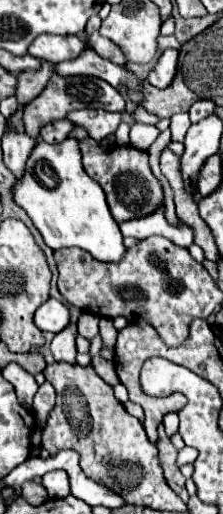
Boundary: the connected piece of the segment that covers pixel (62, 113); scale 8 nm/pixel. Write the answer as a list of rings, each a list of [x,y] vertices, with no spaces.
[[[53,75],[51,81],[47,83],[47,87],[43,89],[43,93],[25,107],[25,117],[23,117],[25,133],[33,139],[39,139],[43,125],[47,125],[51,121],[57,121],[57,119],[63,119],[63,117],[67,117],[67,113],[71,113],[75,109],[87,109],[87,107],[107,109],[107,111],[123,111],[125,109],[125,99],[121,97],[121,93],[115,87],[111,87],[103,79]]]

